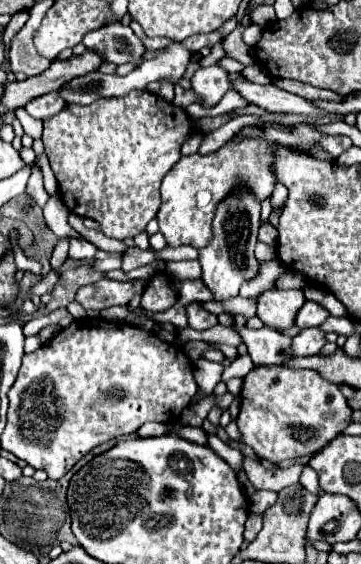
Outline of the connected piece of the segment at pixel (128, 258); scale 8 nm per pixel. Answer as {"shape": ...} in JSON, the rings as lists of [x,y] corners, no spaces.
{"shape":[[[137,246],[135,248],[129,248],[123,256],[122,270],[125,273],[139,268],[139,266],[145,266],[145,264],[151,264],[153,260],[157,260],[155,252],[153,250],[139,250]]]}

